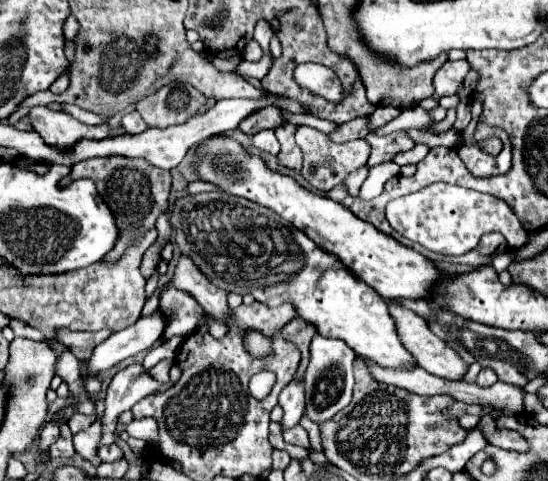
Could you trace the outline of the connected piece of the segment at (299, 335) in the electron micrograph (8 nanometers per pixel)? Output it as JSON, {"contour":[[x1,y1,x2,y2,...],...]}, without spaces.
{"contour":[[294,318,292,322,288,322,288,326,284,326,284,340,290,340,292,344,296,344,302,357,293,379,302,378,306,371,310,358,310,340,314,334,316,334,314,326,306,324,300,318]]}

